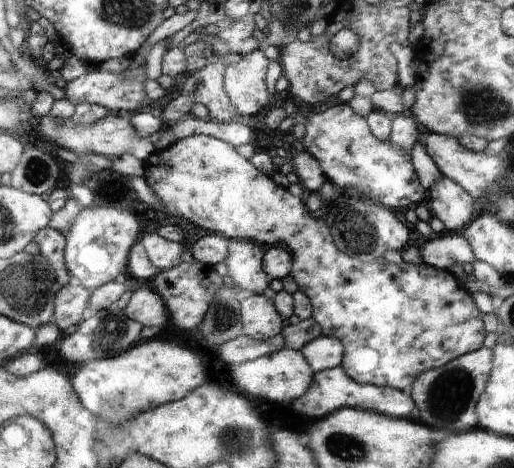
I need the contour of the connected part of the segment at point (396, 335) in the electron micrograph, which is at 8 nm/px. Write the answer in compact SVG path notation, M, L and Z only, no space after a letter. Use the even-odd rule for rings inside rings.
M195 134L177 141L177 143L170 145L170 147L162 151L154 151L153 155L143 162L143 165L146 183L150 186L150 189L154 191L154 195L158 197L158 201L164 205L166 213L170 213L170 215L174 215L174 217L180 215L180 217L184 217L184 219L196 223L198 227L202 227L202 229L206 229L206 231L212 231L212 233L218 233L218 235L222 235L228 240L241 239L254 241L254 243L257 244L261 243L264 247L269 245L285 246L292 254L291 276L298 284L299 290L305 293L311 301L313 307L312 318L320 324L324 336L338 338L338 341L341 341L342 345L345 346L345 355L341 366L354 381L380 387L391 387L403 391L416 381L418 375L422 375L422 373L426 373L426 371L430 371L441 365L448 364L449 361L456 360L457 357L464 356L465 353L478 351L478 349L482 347L482 341L484 341L484 337L486 337L486 331L484 331L484 325L482 325L482 313L480 313L478 307L474 305L474 301L472 301L472 297L468 295L468 291L466 291L448 271L440 271L440 269L436 269L434 266L424 262L418 263L418 265L410 265L410 263L404 261L398 264L387 263L386 265L380 263L380 261L366 263L364 261L358 261L357 258L353 258L349 254L342 253L341 250L337 248L336 242L332 240L332 234L330 229L326 227L326 223L322 220L315 219L313 215L307 211L304 202L305 197L291 195L288 188L278 186L274 180L272 180L271 176L262 173L262 171L258 171L258 169L250 163L249 159L239 155L236 149L234 149L234 146L230 145L229 142L204 134Z

